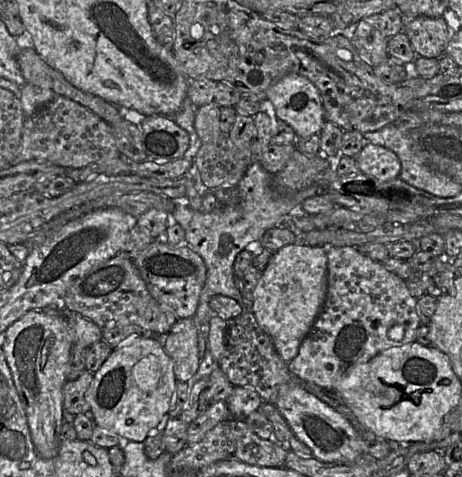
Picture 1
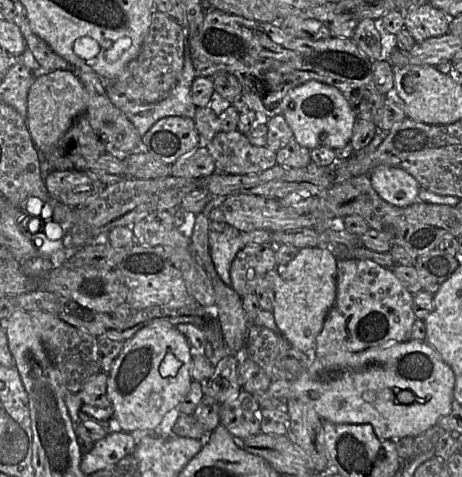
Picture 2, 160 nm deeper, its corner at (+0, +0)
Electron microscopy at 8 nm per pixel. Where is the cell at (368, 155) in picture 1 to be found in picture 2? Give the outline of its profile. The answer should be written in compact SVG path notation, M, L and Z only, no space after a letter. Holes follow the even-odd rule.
M380 165L368 175L379 197L397 207L407 207L418 200L421 186L407 171L401 168Z

